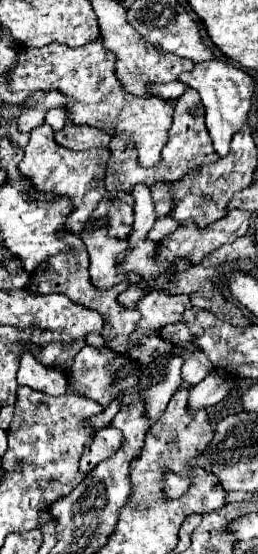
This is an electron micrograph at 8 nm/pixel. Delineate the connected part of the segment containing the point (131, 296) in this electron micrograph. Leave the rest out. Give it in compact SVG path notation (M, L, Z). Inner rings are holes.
M131 286L131 290L121 292L117 300L119 300L119 304L121 304L123 308L135 308L135 304L137 304L143 296L145 296L145 290L143 290L143 288L139 288L139 286Z

